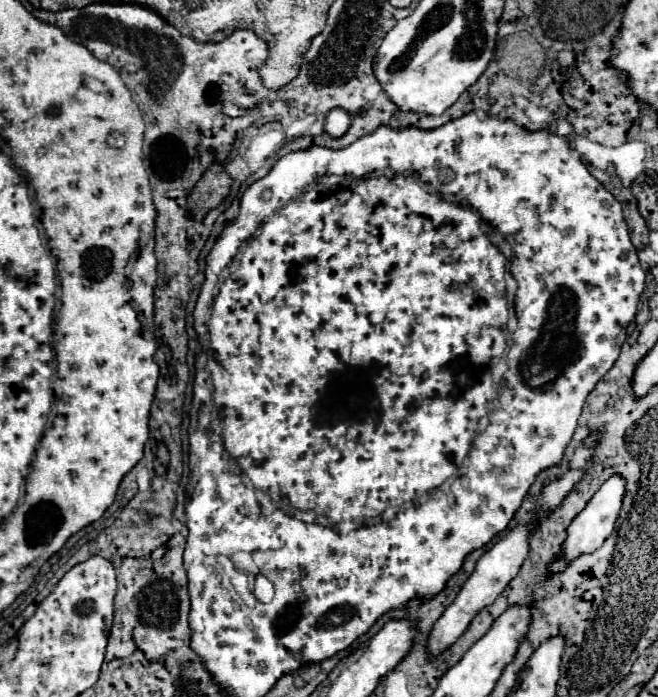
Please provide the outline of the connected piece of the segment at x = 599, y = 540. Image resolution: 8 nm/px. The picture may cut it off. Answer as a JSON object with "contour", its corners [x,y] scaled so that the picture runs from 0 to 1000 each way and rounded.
{"contour":[[[941,681],[922,687],[910,699],[910,704],[889,725],[889,730],[883,736],[877,736],[877,742],[862,756],[862,770],[859,770],[859,779],[853,782],[853,796],[847,802],[840,802],[840,808],[834,808],[834,822],[837,825],[847,825],[847,822],[859,819],[859,813],[865,811],[865,805],[871,805],[874,799],[901,793],[904,788],[910,788],[916,782],[916,776],[932,765],[932,753],[935,753],[935,747],[941,742],[947,710],[950,710],[950,687],[941,684]]]}

